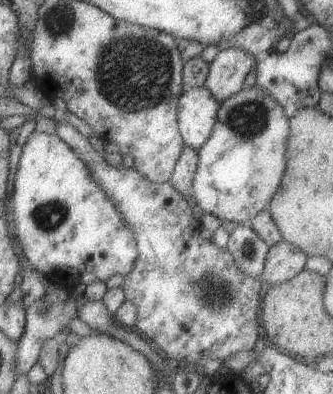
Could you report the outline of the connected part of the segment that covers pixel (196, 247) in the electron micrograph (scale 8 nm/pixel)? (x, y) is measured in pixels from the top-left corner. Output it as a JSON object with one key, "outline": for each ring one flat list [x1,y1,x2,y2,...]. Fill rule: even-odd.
{"outline":[[56,124,56,134,67,141,70,147,86,161,94,179,106,189,106,193,118,203,118,211,126,217,126,223,134,229,141,252,136,267,130,275,123,276,122,286,127,299,138,307,138,323,136,329,150,337,156,345,172,358,183,362,190,368,200,365,201,359,223,360,240,351,253,351,256,339,260,339,260,307,265,289,268,287,260,278,254,281,246,276,234,260,228,247,222,251,212,239,202,235,202,221,194,217,194,206,182,192,170,182,154,183,134,167,118,169,111,166,90,143,90,139,82,135,76,127,69,124]]}

